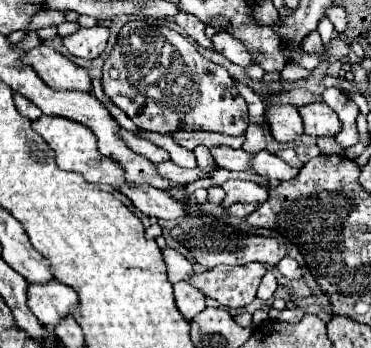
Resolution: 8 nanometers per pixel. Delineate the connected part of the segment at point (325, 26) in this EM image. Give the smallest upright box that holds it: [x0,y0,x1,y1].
[317,18,337,48]

